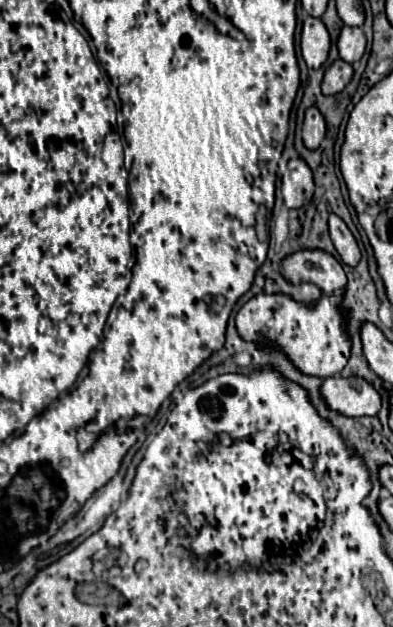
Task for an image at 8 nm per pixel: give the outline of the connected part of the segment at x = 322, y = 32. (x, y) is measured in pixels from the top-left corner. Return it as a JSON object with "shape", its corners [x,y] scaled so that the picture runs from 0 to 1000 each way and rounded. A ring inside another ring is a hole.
{"shape":[[[781,27],[766,49],[766,85],[786,110],[812,110],[837,88],[842,62],[817,30]]]}

